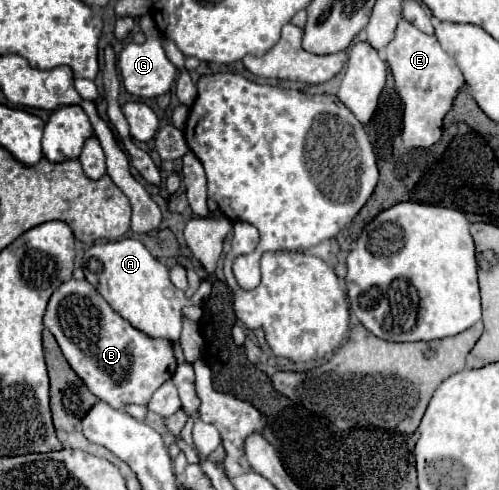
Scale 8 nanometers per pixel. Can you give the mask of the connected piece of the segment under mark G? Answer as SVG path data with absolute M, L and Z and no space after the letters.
M159 33L159 37L147 37L143 45L133 43L133 41L127 43L118 56L117 67L123 77L125 89L131 95L139 95L145 99L167 93L175 81L175 75L177 75L177 67L167 59L165 49L161 45L161 33Z

